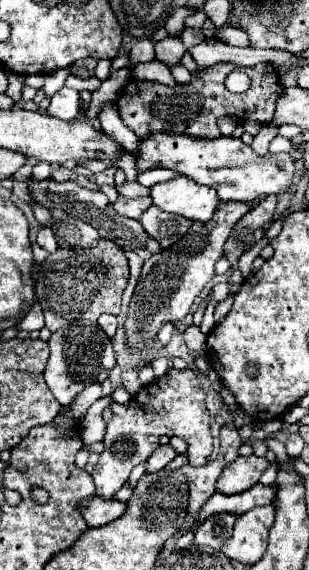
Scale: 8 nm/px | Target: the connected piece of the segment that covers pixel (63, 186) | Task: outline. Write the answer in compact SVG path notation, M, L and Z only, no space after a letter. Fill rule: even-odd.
M28 178L26 182L28 182L28 192L30 192L32 200L36 204L42 204L44 208L48 208L52 212L52 218L54 220L62 220L66 216L80 218L82 222L92 224L100 232L102 238L116 242L122 250L128 250L128 248L134 250L144 260L150 258L150 254L162 250L160 244L146 234L146 230L142 228L142 224L138 220L130 220L126 216L116 214L114 208L112 208L112 204L108 202L106 194L102 194L100 190L98 192L92 192L92 190L86 190L86 188L80 188L76 182L70 182L70 180L68 182L56 182L52 178L46 178L46 180Z

